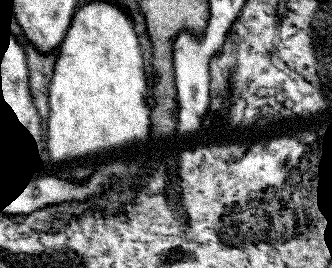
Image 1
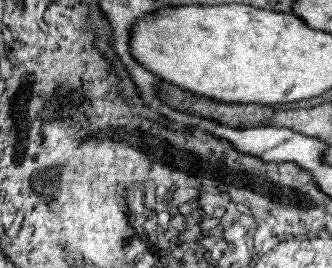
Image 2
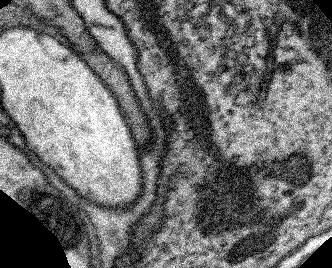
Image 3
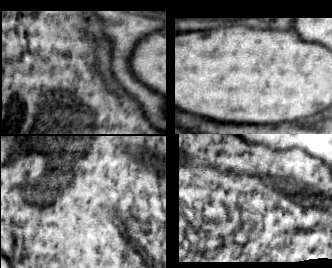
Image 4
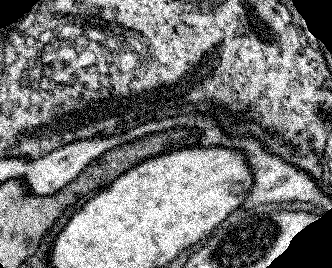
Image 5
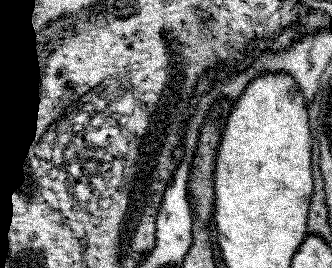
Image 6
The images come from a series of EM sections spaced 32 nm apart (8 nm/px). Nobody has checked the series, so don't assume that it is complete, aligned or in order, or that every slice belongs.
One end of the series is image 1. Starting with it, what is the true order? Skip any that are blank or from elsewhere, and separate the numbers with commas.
1, 5, 6, 2, 3, 4

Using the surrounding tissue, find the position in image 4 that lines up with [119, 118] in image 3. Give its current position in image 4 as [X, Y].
[202, 113]

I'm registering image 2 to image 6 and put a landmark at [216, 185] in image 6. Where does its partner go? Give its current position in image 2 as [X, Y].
[233, 100]

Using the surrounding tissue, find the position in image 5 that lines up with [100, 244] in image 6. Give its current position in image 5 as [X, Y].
[1, 120]

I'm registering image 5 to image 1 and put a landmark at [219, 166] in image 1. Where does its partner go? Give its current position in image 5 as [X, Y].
[152, 50]

